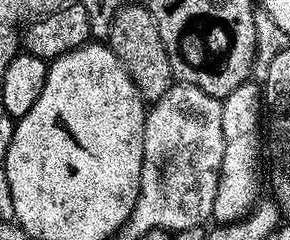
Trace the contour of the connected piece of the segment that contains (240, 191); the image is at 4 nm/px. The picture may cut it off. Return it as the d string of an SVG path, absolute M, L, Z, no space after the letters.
M259 83L243 84L229 96L223 97L222 134L224 153L218 194L214 194L212 220L216 224L229 224L248 215L262 196L262 88Z

